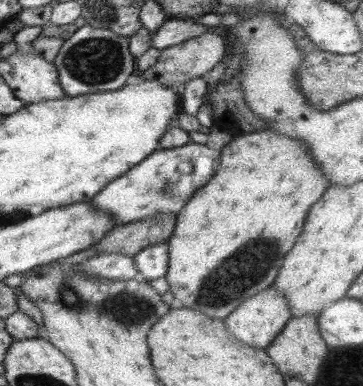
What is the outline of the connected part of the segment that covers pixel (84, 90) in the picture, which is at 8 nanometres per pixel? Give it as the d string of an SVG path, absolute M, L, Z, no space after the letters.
M85 24L66 39L52 61L58 71L59 83L69 97L121 89L132 80L135 57L129 49L129 38L107 28Z

